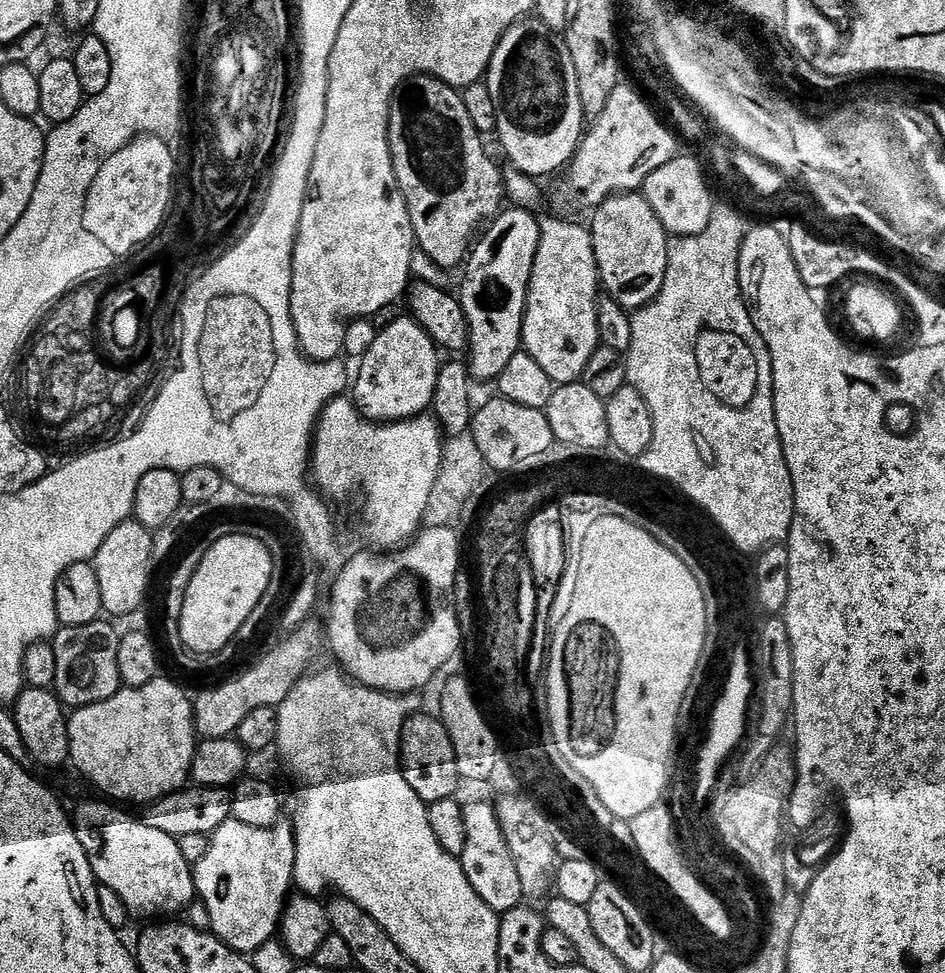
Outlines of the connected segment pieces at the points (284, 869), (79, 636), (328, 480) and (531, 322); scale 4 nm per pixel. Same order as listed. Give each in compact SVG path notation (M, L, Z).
M229 818L222 826L218 826L218 830L210 837L206 856L194 866L196 895L209 912L212 935L241 954L251 954L258 950L258 946L273 939L290 896L288 887L291 889L294 884L292 871L295 857L296 833L291 823L281 822L272 828L255 828Z
M101 618L82 626L61 627L51 641L54 658L58 658L58 674L56 675L54 691L65 709L75 710L94 706L98 702L106 702L106 698L114 698L114 694L118 694L121 690L120 659L118 658L121 633L116 632L115 626L107 624L107 622L112 623Z
M337 398L324 407L316 422L310 453L310 476L315 487L329 501L360 500L360 512L364 515L364 528L369 538L380 547L377 549L396 550L421 531L430 492L443 461L445 443L442 429L431 415L421 414L411 420L381 424L364 419L351 399Z
M545 219L540 225L540 245L530 274L522 348L550 374L553 385L577 383L586 362L590 362L590 354L596 352L600 344L596 302L601 292L591 231L568 220Z

